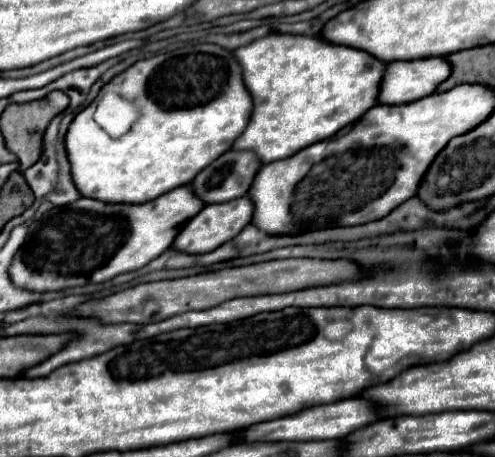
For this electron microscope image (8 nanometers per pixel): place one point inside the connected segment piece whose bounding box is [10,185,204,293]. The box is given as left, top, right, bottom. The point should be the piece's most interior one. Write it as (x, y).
(90, 241)

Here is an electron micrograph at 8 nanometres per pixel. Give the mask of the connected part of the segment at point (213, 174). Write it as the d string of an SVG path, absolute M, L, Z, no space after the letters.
M226 151L200 171L192 185L204 203L226 203L248 193L258 167L262 163L250 151Z

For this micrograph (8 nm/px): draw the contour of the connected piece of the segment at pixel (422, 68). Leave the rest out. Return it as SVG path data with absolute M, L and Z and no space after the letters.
M428 57L414 61L394 61L388 65L380 85L380 103L410 103L436 91L450 77L446 57Z

